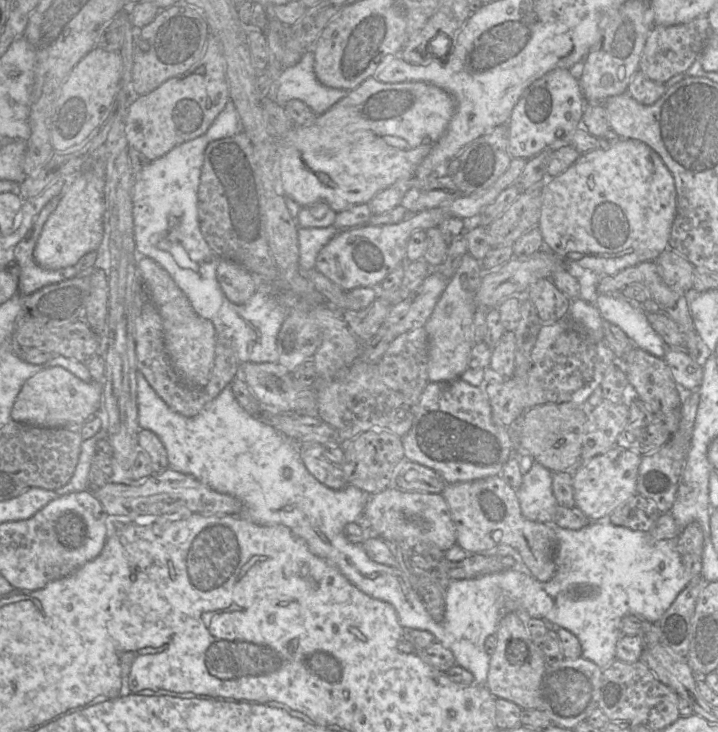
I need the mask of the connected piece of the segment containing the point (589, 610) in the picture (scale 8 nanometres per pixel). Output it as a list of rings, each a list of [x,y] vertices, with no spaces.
[[[609,519],[597,521],[599,528],[583,536],[559,534],[555,555],[556,571],[550,580],[541,582],[521,567],[471,579],[451,580],[445,594],[444,619],[439,623],[435,622],[423,607],[419,608],[422,614],[414,612],[414,623],[409,627],[421,628],[432,633],[437,641],[453,653],[456,665],[472,673],[474,685],[486,685],[491,655],[485,651],[484,642],[489,635],[495,634],[501,619],[511,612],[540,618],[569,630],[581,644],[582,657],[591,660],[602,669],[607,667],[616,659],[616,644],[623,635],[620,630],[622,618],[635,615],[657,623],[688,581],[675,539],[654,541],[649,531],[616,526]]]

